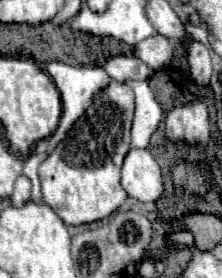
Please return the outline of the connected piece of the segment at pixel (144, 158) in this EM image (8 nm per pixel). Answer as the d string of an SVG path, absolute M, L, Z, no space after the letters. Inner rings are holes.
M130 149L122 167L122 187L138 201L158 201L164 193L162 169L148 149Z

